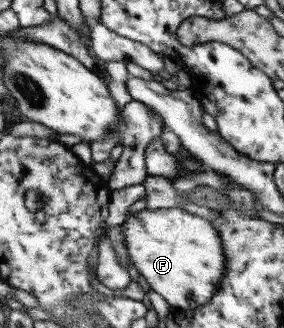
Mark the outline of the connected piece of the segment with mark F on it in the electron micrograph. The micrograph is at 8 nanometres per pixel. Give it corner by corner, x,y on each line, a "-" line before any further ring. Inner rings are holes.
179,207
145,209
131,215
121,226
125,228
127,252
139,275
170,305
178,309
197,309
207,305
229,269
223,238
215,224

